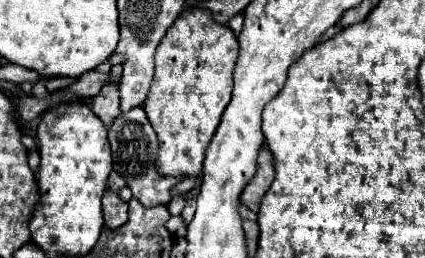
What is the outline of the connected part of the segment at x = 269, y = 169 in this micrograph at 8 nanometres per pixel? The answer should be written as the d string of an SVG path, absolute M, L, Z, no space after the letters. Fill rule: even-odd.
M261 147L259 157L257 157L257 173L255 177L245 185L245 189L241 191L241 203L251 209L251 211L259 211L259 201L261 197L267 193L271 181L275 179L275 171L273 171L273 157L271 153Z

